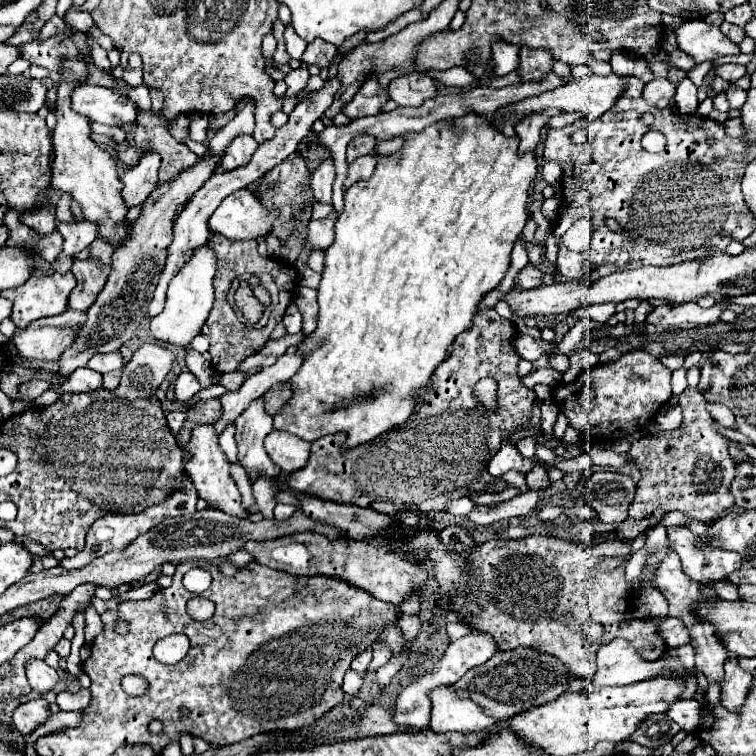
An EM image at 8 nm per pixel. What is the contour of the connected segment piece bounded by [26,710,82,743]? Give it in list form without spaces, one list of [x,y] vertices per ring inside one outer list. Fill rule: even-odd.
[[[59,710],[47,719],[44,725],[34,730],[34,735],[26,735],[26,741],[34,741],[45,734],[58,730],[60,728],[75,728],[81,723],[82,717],[79,712],[67,712]]]

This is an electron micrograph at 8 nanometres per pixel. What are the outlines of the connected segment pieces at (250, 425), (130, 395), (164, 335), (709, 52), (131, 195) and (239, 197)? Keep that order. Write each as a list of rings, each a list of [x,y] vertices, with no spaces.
[[[256,399],[250,407],[236,419],[236,445],[238,463],[248,475],[258,473],[260,477],[278,477],[280,467],[264,451],[264,437],[274,429],[272,417],[264,411],[264,399]]]
[[[146,343],[142,345],[124,365],[124,379],[116,387],[118,397],[126,399],[146,399],[152,397],[160,383],[172,369],[174,355],[162,345]]]
[[[202,245],[198,251],[194,251],[194,257],[186,265],[186,269],[182,269],[172,279],[168,287],[168,299],[164,311],[154,319],[150,319],[150,333],[156,341],[170,343],[174,347],[186,347],[200,333],[214,305],[214,287],[212,287],[214,273],[216,273],[214,253],[210,251],[208,245]]]
[[[684,21],[676,31],[678,49],[694,57],[696,63],[718,59],[724,55],[738,55],[740,49],[736,43],[732,43],[716,25],[710,25],[706,21]]]
[[[144,151],[138,165],[128,169],[120,179],[124,183],[124,189],[120,191],[126,207],[140,205],[150,191],[154,189],[154,183],[158,181],[158,169],[160,169],[162,157],[156,151]]]
[[[248,189],[228,195],[208,221],[208,227],[228,239],[264,239],[272,231],[278,211],[266,211],[262,201]]]

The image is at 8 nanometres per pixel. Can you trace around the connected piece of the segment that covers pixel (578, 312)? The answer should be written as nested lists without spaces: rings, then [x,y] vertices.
[[[608,303],[581,307],[571,311],[569,315],[572,315],[574,318],[588,317],[593,321],[601,323],[602,325],[608,325],[608,319],[615,313],[615,304]]]

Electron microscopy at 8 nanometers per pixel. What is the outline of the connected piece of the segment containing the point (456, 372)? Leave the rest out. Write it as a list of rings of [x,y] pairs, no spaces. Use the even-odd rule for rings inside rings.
[[[494,309],[480,311],[472,327],[462,331],[452,345],[450,359],[440,363],[432,375],[432,381],[426,389],[418,391],[418,403],[406,419],[406,423],[378,435],[378,439],[346,449],[344,439],[346,433],[334,433],[320,437],[312,443],[312,453],[308,459],[308,465],[292,475],[288,475],[286,485],[294,491],[314,495],[320,499],[330,499],[336,503],[352,503],[358,507],[374,509],[378,513],[396,515],[402,511],[416,511],[416,513],[430,513],[430,511],[442,511],[448,501],[468,497],[476,491],[488,491],[494,477],[488,473],[488,461],[498,453],[502,445],[502,431],[516,433],[520,427],[530,425],[532,417],[532,403],[536,399],[534,391],[524,387],[520,375],[518,375],[518,361],[512,347],[512,339],[516,335],[516,327],[512,321],[500,317]],[[492,377],[498,381],[498,409],[496,413],[486,411],[478,405],[474,397],[474,385],[484,379]]]

